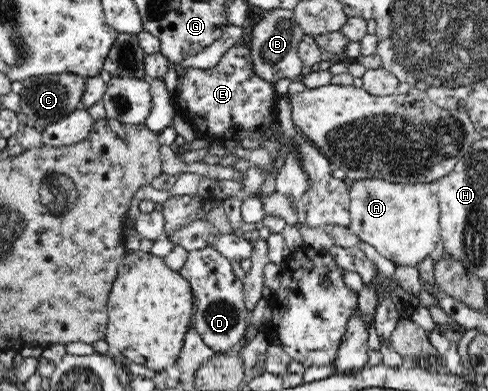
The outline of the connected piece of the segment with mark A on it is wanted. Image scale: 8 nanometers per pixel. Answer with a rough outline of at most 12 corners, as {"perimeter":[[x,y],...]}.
{"perimeter":[[361,178],[350,229],[415,266],[440,239],[430,183]]}

